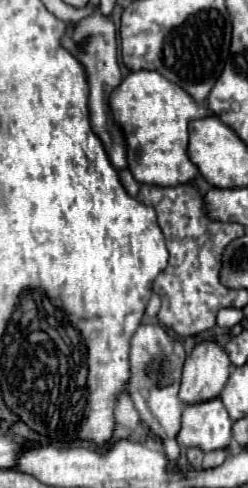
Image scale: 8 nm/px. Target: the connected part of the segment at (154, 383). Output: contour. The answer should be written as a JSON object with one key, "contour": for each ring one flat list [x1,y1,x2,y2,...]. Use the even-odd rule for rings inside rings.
{"contour":[[142,323,130,341,130,365,132,365,132,379,128,385,130,399,134,401,134,407,138,409,142,423,162,443,164,455,168,459,168,469,176,469,176,461,180,457,180,445,176,437,180,431,180,417,184,409,184,405,178,399,184,349,178,341,174,341,166,333,162,325]]}

